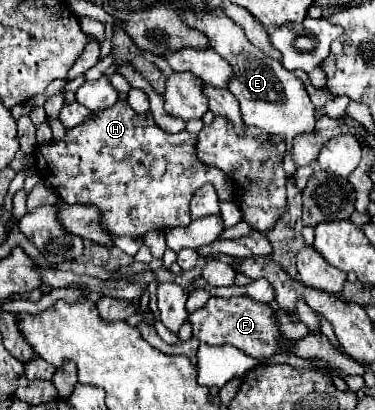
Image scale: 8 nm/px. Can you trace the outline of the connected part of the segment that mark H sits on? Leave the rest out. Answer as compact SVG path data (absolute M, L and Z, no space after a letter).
M119 100L115 106L111 108L105 108L105 110L97 110L97 112L91 112L91 116L87 118L87 122L81 122L79 126L71 128L65 132L65 136L57 142L47 142L47 144L41 144L35 148L35 160L37 160L37 170L41 174L43 180L47 180L57 192L59 196L67 202L67 204L95 204L101 208L101 216L103 216L103 226L107 230L111 230L113 236L133 236L133 238L141 238L143 234L147 234L149 230L165 230L165 228L175 228L175 226L187 226L189 224L189 200L191 196L205 184L213 184L217 194L219 194L219 200L231 200L233 196L233 184L231 184L231 190L229 190L229 180L227 176L221 172L221 170L215 170L215 168L207 168L199 158L197 158L197 134L189 134L187 130L179 132L179 134L167 134L167 132L161 132L159 126L155 126L153 118L151 118L151 112L145 112L145 114L137 114L129 102L125 100Z

